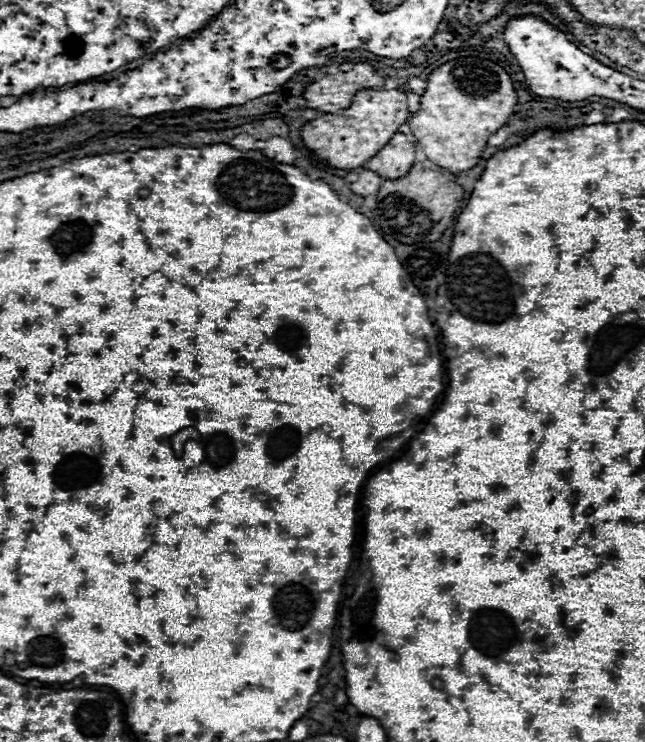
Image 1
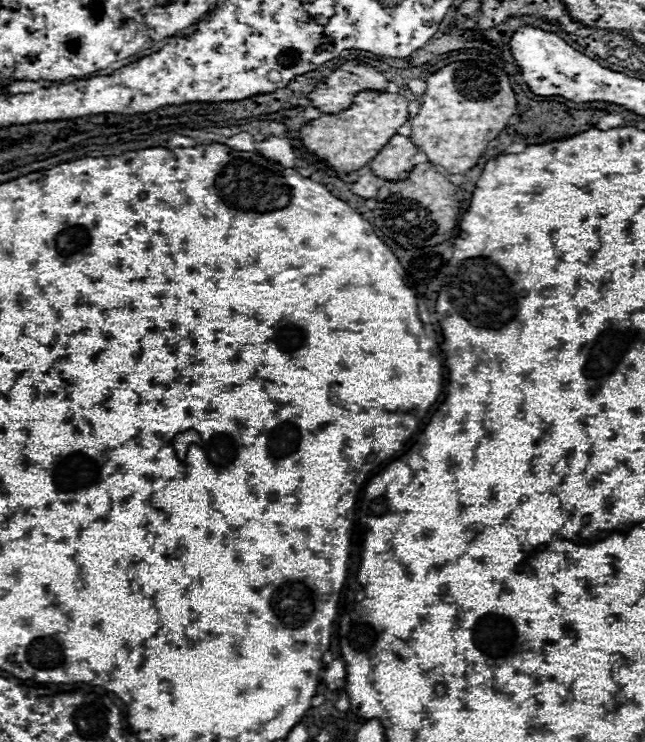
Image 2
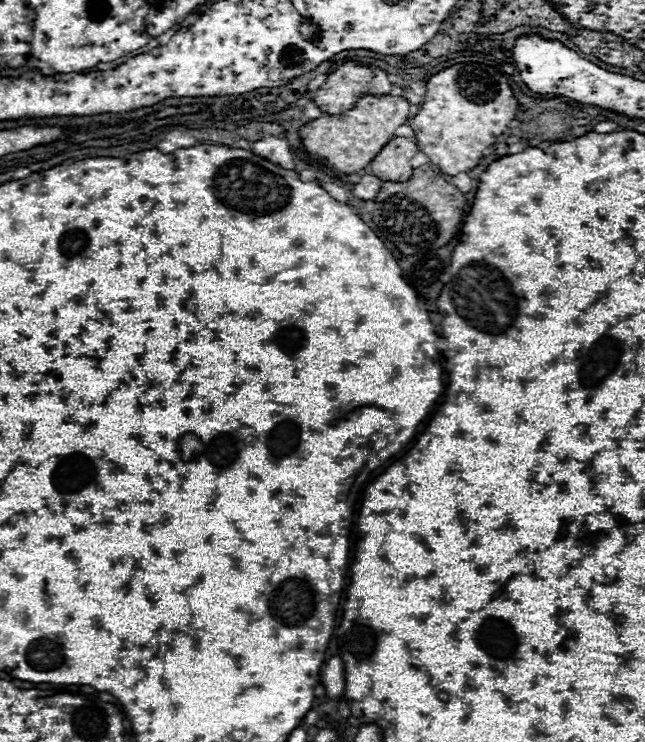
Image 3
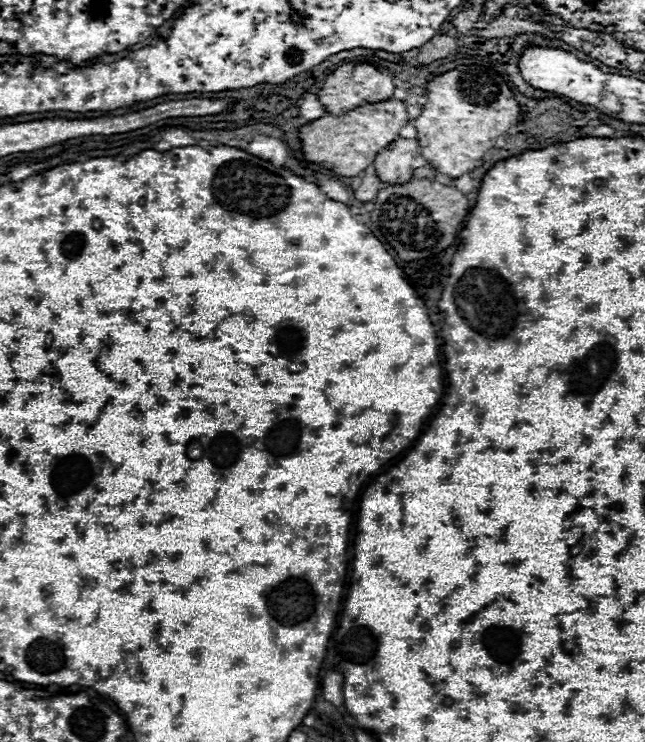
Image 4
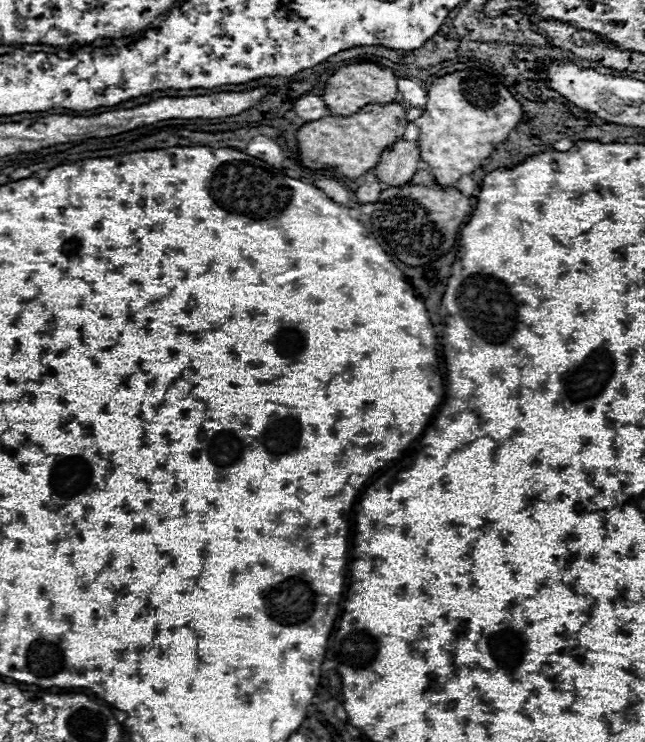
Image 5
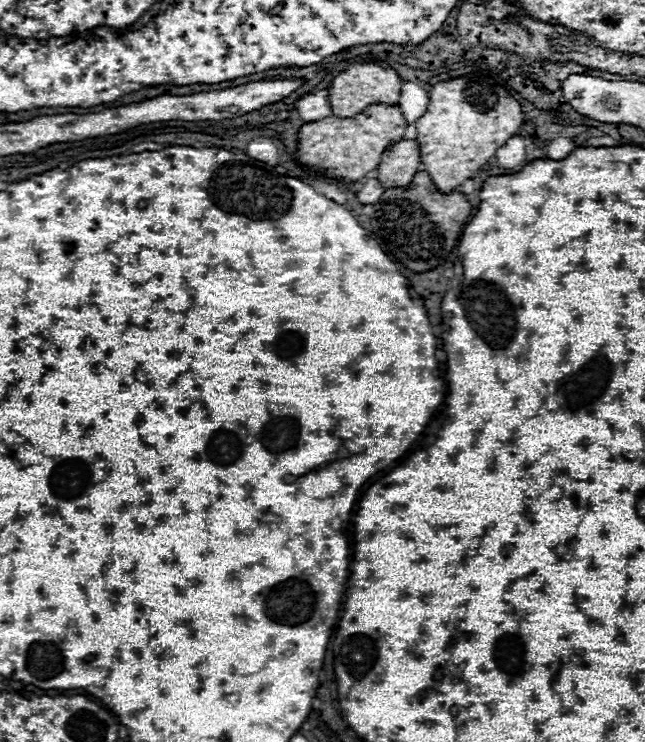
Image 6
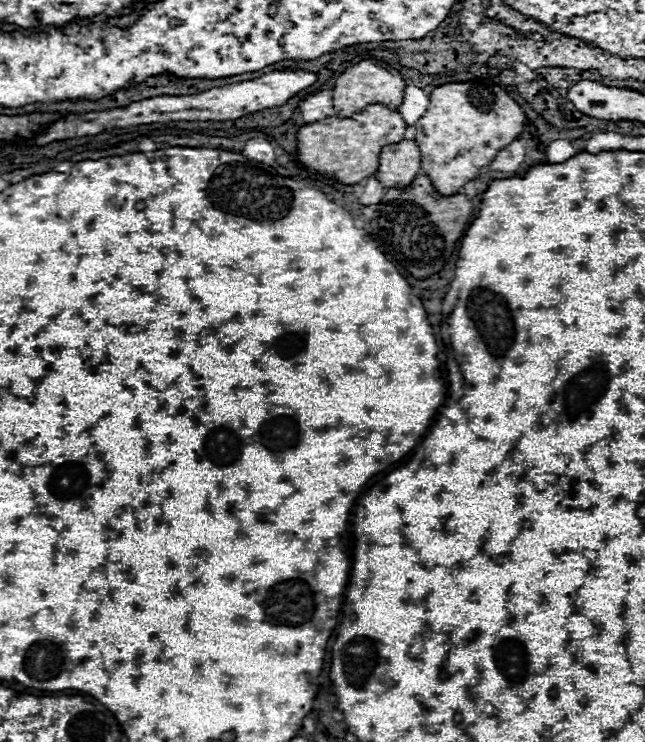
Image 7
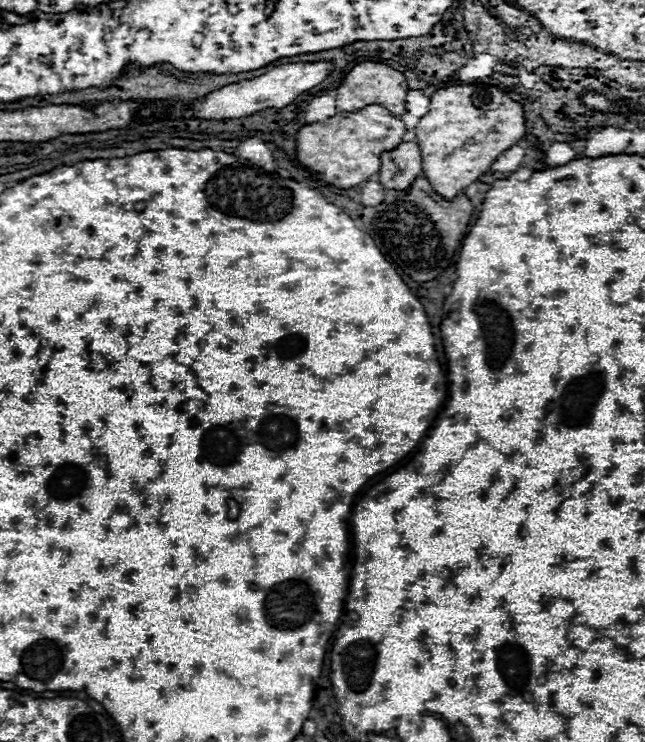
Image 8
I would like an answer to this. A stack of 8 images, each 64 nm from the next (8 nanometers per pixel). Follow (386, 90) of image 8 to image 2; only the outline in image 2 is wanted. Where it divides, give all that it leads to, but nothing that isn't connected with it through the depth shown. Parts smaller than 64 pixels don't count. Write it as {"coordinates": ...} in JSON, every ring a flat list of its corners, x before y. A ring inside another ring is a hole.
{"coordinates":[[350,60,334,70,326,80,322,80,314,92,308,94,308,100,322,114,338,114,352,106,352,98,364,90,384,92,388,80,376,68]]}

